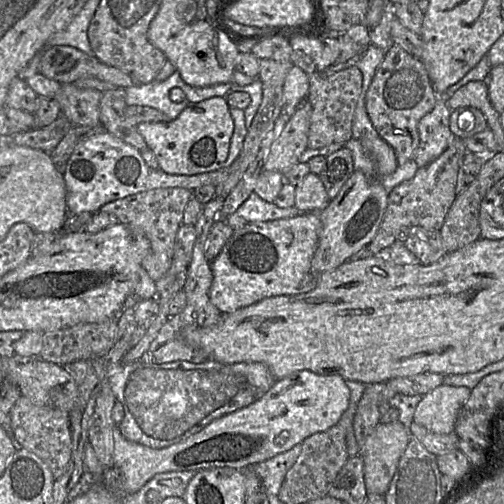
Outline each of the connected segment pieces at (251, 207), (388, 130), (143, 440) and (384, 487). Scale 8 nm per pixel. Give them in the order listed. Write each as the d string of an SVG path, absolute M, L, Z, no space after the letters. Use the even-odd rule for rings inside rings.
M252 193L235 213L247 220L248 223L254 223L291 218L304 212L295 207L280 208L273 202L267 202L257 194Z
M393 44L378 66L365 96L365 108L374 129L395 150L398 160L398 168L393 174L376 179L388 192L412 179L417 170L424 167L415 159L420 143L418 124L434 109L438 98L422 61Z
M207 359L201 363L154 364L139 360L123 364L105 360L105 370L116 402L124 409L124 418L119 425L122 435L153 449L179 443L216 419L252 404L275 382L268 366L261 362L226 365Z
M400 421L379 424L367 438L360 451L360 456L364 462L364 479L368 494L379 494L382 496L386 494L396 472L399 460L410 439L411 434L409 428Z

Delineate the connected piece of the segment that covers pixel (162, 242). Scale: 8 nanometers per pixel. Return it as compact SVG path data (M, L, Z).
M180 187L156 188L106 203L98 212L114 215L120 223L126 225L134 233L148 238L150 249L142 261L142 266L150 278L157 282L171 266L175 238L183 224L184 210L193 195L193 190Z

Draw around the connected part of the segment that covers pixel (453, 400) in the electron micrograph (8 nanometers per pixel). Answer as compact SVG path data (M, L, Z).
M442 384L422 396L413 422L436 434L454 432L458 414L468 400L471 389Z

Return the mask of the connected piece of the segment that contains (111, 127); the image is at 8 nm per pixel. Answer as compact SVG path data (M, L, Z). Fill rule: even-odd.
M115 87L103 92L100 102L100 125L112 135L135 147L142 155L147 165L159 168L153 151L137 130L137 125L131 125L124 119L126 104L126 88Z

